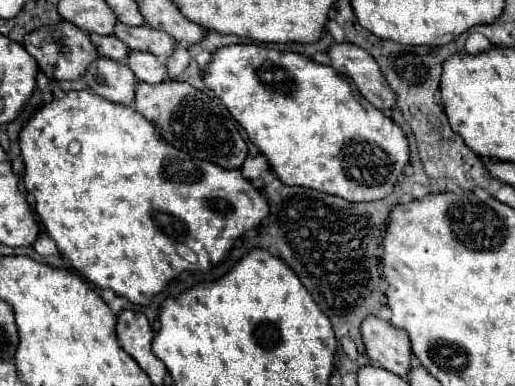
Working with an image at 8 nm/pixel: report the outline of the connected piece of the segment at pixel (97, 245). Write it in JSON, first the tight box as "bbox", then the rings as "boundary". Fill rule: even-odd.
{"bbox":[18,91,268,305],"boundary":[[[68,91],[62,97],[52,99],[52,103],[38,107],[32,113],[32,117],[26,121],[26,125],[22,127],[18,135],[18,143],[20,143],[20,153],[24,161],[24,187],[28,195],[34,197],[34,211],[40,217],[40,223],[46,229],[48,237],[54,239],[60,255],[66,257],[72,263],[72,267],[80,271],[96,287],[102,287],[102,289],[108,287],[116,295],[124,295],[132,303],[138,303],[138,305],[148,305],[152,297],[160,293],[164,285],[170,279],[174,279],[180,271],[188,271],[188,269],[208,271],[212,265],[218,265],[226,257],[226,253],[232,249],[234,239],[238,239],[246,229],[256,229],[260,221],[268,215],[268,201],[262,199],[264,195],[258,189],[254,189],[252,183],[240,175],[238,169],[220,169],[218,165],[212,165],[210,161],[188,157],[186,153],[168,145],[160,137],[156,127],[150,121],[146,121],[136,109],[110,103],[104,97],[98,97],[90,91]],[[176,245],[190,247],[190,251],[196,255],[196,263],[188,263],[184,257],[180,257],[176,251]]]}

